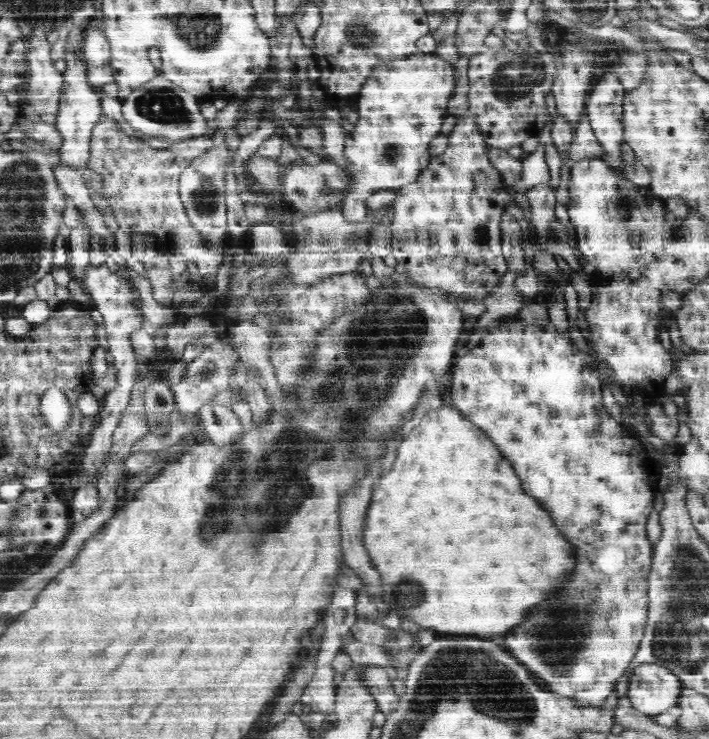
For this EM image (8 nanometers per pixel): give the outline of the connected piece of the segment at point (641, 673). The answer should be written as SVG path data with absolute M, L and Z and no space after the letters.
M642 662L629 678L625 697L634 710L653 717L678 705L683 691L682 679L670 668L656 662Z

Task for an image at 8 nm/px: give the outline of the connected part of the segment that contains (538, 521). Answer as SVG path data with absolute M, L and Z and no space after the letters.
M440 406L422 416L420 424L398 444L392 468L376 480L376 486L372 488L372 500L368 504L366 518L364 518L364 530L362 530L364 548L370 556L374 570L378 572L382 599L390 604L389 609L394 608L400 617L407 617L426 629L436 629L438 632L476 634L476 636L498 634L514 626L514 622L522 618L522 610L530 606L530 602L542 598L550 582L554 582L554 578L558 578L558 574L562 574L562 570L570 566L570 546L566 546L566 540L550 522L548 514L542 508L538 508L538 504L534 504L534 500L520 490L520 480L516 478L514 470L494 448L496 448L495 444L492 444L482 430L467 420L456 407Z

